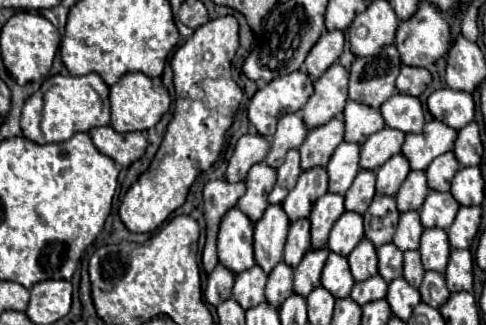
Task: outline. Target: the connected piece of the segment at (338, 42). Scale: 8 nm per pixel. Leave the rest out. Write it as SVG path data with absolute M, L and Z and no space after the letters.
M340 29L324 31L322 37L316 41L312 51L304 61L304 69L312 79L318 79L332 63L338 61L344 49L344 33Z

